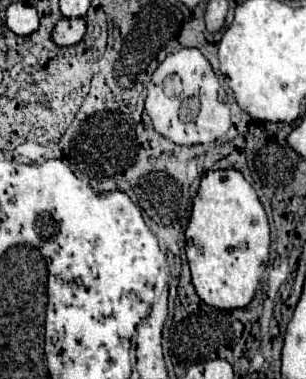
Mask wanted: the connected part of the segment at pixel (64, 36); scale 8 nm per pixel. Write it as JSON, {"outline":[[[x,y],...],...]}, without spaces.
{"outline":[[[82,17],[78,19],[60,19],[52,31],[52,39],[58,45],[76,45],[78,41],[82,41],[86,33],[86,21]]]}

